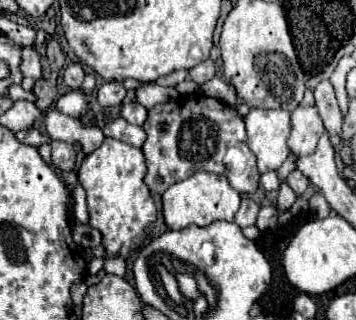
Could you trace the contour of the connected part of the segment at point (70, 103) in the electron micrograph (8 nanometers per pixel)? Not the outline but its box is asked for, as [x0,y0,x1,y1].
[55,90,87,118]

